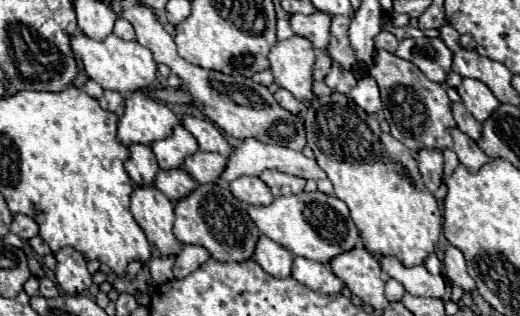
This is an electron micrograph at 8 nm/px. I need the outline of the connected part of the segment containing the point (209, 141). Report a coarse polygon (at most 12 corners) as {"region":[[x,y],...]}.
{"region":[[183,119],[201,151],[221,153],[225,159],[233,147],[211,121]]}

